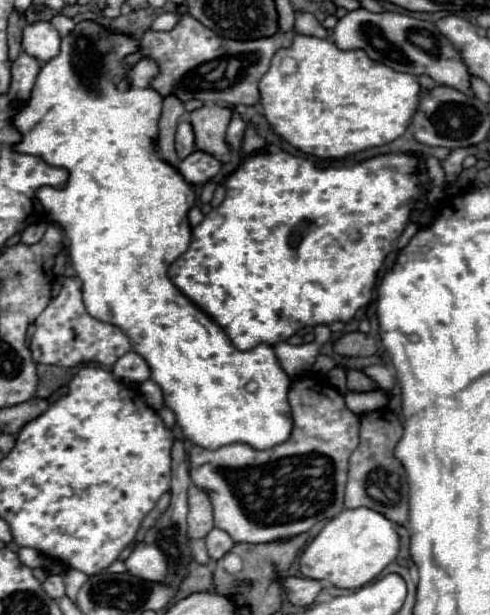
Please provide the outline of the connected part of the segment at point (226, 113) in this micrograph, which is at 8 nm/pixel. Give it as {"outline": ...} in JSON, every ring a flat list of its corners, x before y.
{"outline":[[222,106,200,108,190,114,190,124,196,134,196,148,208,150,208,154,220,158,220,162,230,160,230,150,224,142,230,116,232,112]]}

